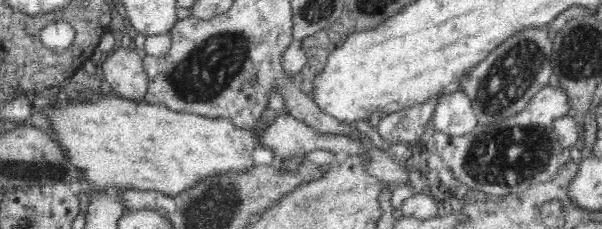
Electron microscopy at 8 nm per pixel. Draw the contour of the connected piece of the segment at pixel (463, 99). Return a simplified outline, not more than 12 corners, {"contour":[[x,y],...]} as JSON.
{"contour":[[459,89],[439,98],[434,129],[453,137],[478,125]]}

